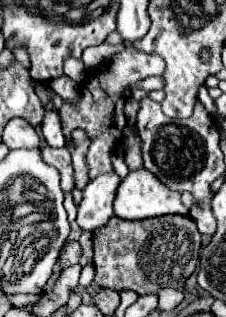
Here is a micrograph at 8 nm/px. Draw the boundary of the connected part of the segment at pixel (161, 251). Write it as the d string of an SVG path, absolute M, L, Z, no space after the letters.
M162 215L158 219L144 219L138 223L130 223L118 217L112 217L104 227L94 231L94 269L96 277L94 283L88 287L88 293L92 295L100 287L110 287L114 291L130 289L138 295L144 293L158 293L166 287L182 289L186 279L196 271L198 265L198 253L200 253L200 231L196 227L196 221L190 215Z

